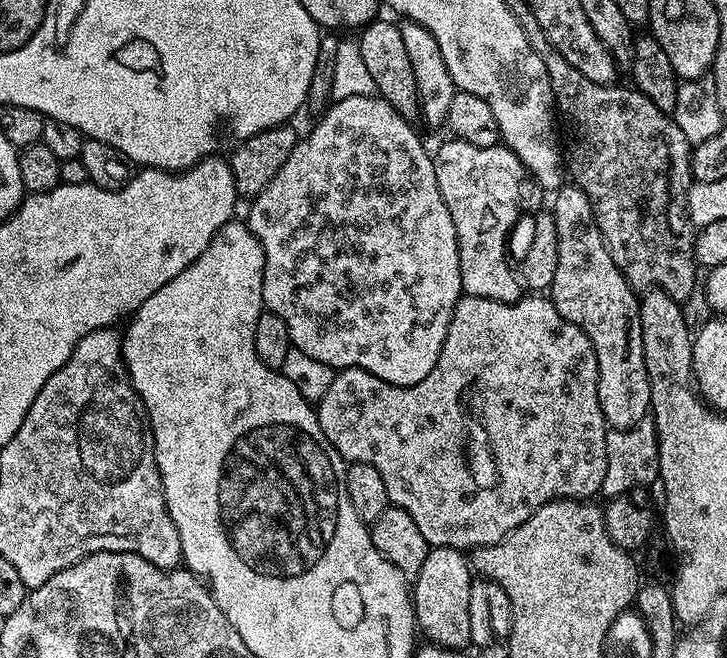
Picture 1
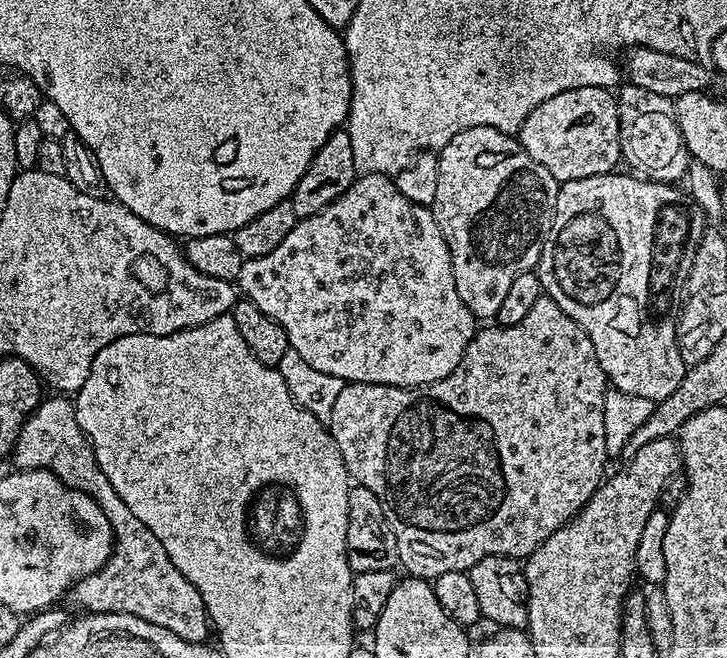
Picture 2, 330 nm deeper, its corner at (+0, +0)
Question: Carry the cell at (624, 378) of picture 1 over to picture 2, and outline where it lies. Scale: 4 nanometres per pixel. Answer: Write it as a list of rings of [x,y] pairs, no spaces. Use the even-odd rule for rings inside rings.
[[[617,170],[607,172],[594,178],[578,178],[577,180],[565,180],[557,187],[556,205],[552,211],[552,224],[548,228],[548,235],[544,238],[542,254],[535,266],[535,273],[540,278],[541,289],[594,342],[594,354],[598,354],[598,362],[602,366],[605,376],[608,378],[609,385],[620,392],[634,394],[638,398],[650,398],[657,402],[670,398],[674,390],[678,390],[678,382],[682,382],[686,365],[682,362],[682,354],[678,350],[676,341],[676,321],[674,319],[674,304],[672,308],[672,295],[677,295],[678,282],[682,282],[688,276],[688,271],[692,268],[692,258],[696,254],[696,243],[704,236],[706,227],[706,217],[702,209],[692,200],[688,192],[683,187],[670,184],[660,184],[656,180],[646,180],[635,174],[623,176],[623,171]]]

